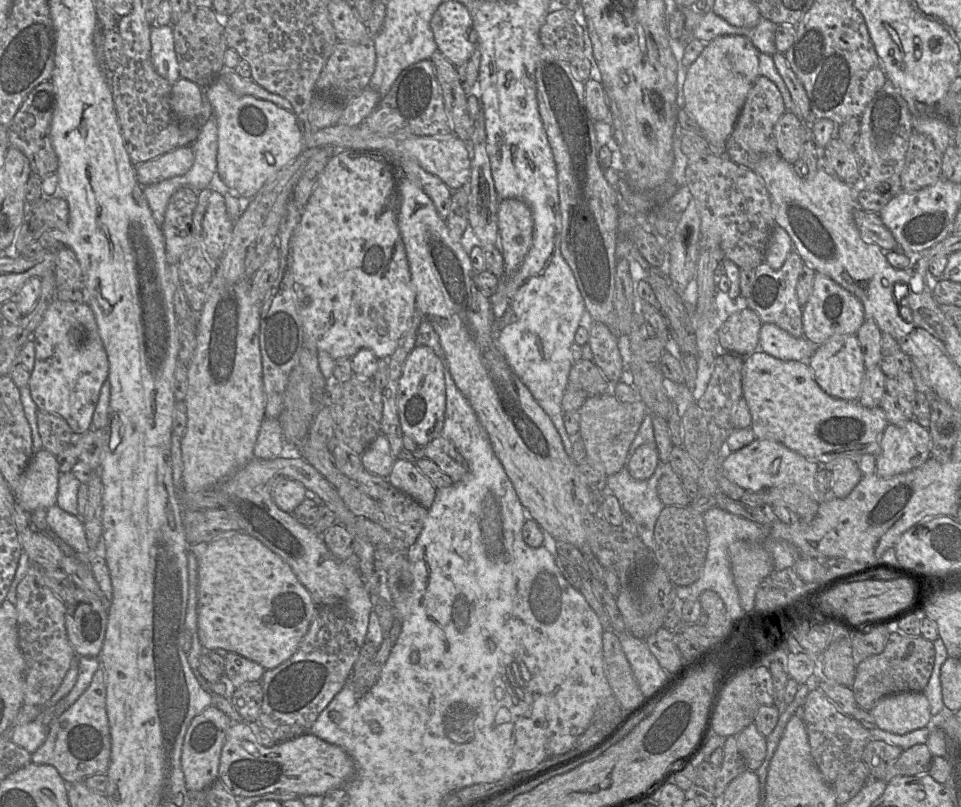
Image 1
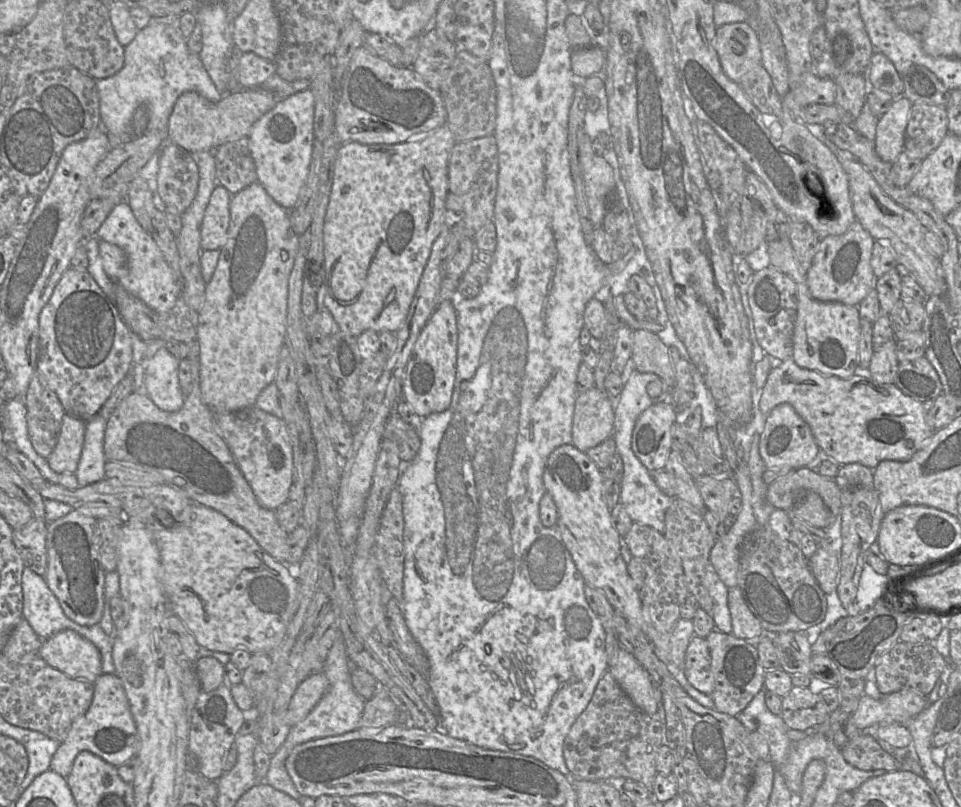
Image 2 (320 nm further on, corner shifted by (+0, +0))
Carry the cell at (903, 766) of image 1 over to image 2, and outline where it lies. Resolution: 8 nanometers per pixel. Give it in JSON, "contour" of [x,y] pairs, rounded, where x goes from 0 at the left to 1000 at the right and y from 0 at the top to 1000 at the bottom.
{"contour":[[[896,910],[875,927],[881,945],[899,954],[921,954],[923,957],[938,953],[938,944],[918,928],[915,919],[903,910]]]}

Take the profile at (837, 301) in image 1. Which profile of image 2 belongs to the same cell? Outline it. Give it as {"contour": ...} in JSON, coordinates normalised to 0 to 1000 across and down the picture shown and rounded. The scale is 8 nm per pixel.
{"contour":[[[891,271],[876,291],[856,295],[845,330],[840,337],[840,353],[846,369],[856,374],[874,374],[893,379],[906,358],[912,358],[913,343],[906,330],[911,297]]]}

